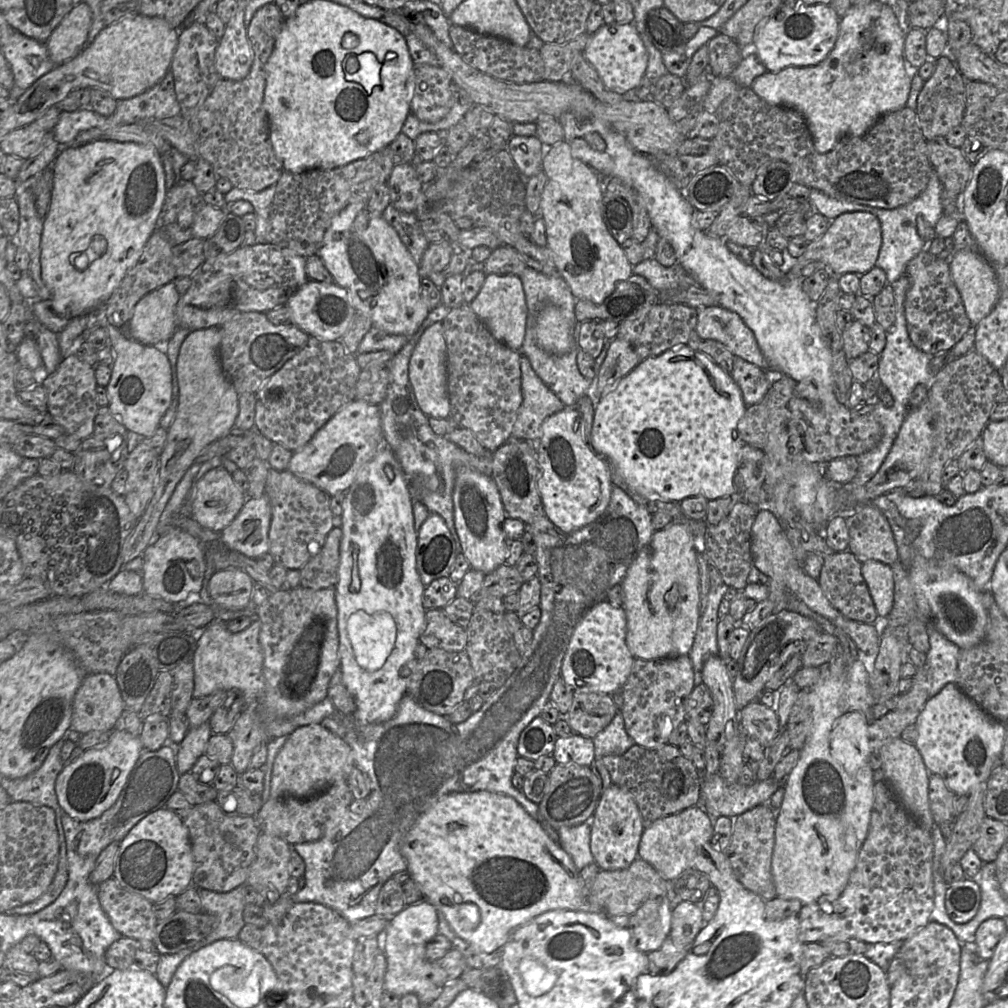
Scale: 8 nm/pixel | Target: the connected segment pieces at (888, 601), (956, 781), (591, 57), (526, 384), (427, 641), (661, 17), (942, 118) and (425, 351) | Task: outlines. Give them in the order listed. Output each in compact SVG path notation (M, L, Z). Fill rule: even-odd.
M867 560L861 563L861 569L878 615L880 617L888 616L894 603L892 566L877 560Z
M955 683L946 684L935 696L930 697L927 700L922 711L918 715L915 723L918 731L918 737L915 742L915 746L918 749L926 768L928 769L931 775L940 776L943 779L945 785L948 787L948 789L955 793L955 795L968 796L976 785L980 784L981 782L988 781L991 776L992 770L995 767L995 763L1001 763L1000 758L1004 743L1006 725L990 717L980 706L978 706L974 701L972 701L968 696L966 696Z
M604 23L590 36L584 56L596 70L606 89L621 95L633 95L633 90L645 76L648 63L647 50L634 23Z
M528 358L519 359L522 388L522 404L509 439L537 441L541 437L542 423L565 405L537 376Z
M428 609L425 611L425 628L419 642L427 649L440 648L460 652L465 650L467 632L453 623L443 609Z
M664 6L649 11L645 18L645 33L661 54L684 49L688 41L682 36L682 26Z
M940 56L935 62L932 76L924 83L915 109L918 125L926 141L946 135L961 125L965 111L966 79L949 57Z
M442 322L430 325L421 335L409 361L409 380L421 411L428 417L447 419L450 402L447 390L447 348Z

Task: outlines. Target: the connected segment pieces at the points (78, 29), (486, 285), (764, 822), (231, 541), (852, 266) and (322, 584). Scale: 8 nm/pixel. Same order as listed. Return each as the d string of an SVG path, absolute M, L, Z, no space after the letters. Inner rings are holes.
M82 1L63 18L47 40L49 58L61 65L77 56L85 47L91 25L91 8Z
M488 274L478 295L470 303L471 309L490 333L510 349L522 352L527 320L527 304L520 276Z
M762 804L734 818L731 841L723 852L739 882L765 901L777 897L772 876L772 854L775 844L777 811Z
M268 497L247 498L238 515L220 532L221 539L229 550L256 558L269 551L270 523Z
M868 212L844 213L831 221L823 236L811 242L805 252L795 258L795 263L821 262L837 276L846 273L863 275L876 266L881 244L881 224L875 215Z
M333 527L319 553L299 569L300 586L314 590L336 586L341 538L341 528Z

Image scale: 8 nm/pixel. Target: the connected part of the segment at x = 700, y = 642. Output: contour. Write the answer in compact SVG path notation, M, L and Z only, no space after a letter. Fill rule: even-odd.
M724 583L716 587L711 587L707 596L705 611L701 618L698 616L695 638L687 655L692 664L695 686L703 683L702 669L705 661L710 656L717 655L718 653L718 608L728 590L729 587Z

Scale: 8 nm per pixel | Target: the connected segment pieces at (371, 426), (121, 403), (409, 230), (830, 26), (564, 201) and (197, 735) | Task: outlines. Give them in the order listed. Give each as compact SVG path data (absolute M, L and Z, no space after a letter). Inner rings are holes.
M354 399L338 410L304 447L293 452L287 470L329 496L345 493L359 469L383 445L387 443L383 437L379 405Z
M105 312L99 314L97 321L108 332L110 344L114 349L112 375L106 386L108 407L128 431L145 438L152 437L172 401L172 371L169 358L155 346L144 345L131 339L121 328L110 324L104 314Z
M389 204L383 211L382 217L394 228L414 262L419 266L429 242L415 214L397 210Z
M781 4L769 17L756 27L755 55L772 73L787 67L814 66L826 58L834 47L839 31L840 17L825 4L798 4L790 7Z
M565 140L552 145L543 157L542 169L547 181L539 208L545 220L547 247L574 296L602 303L618 282L634 273L634 265L629 262L603 219L604 182L588 164L572 155L571 147Z
M209 721L189 729L186 737L180 743L177 754L177 767L180 775L191 772L197 760L206 754L206 747L212 735Z

